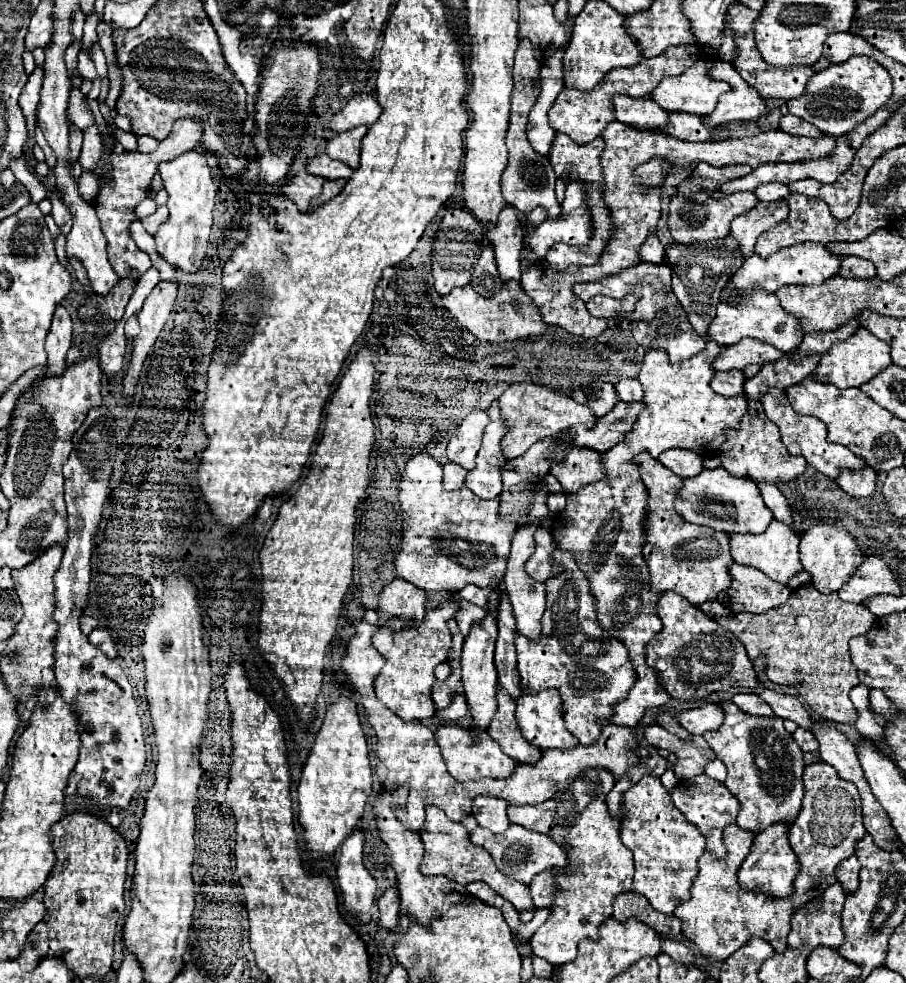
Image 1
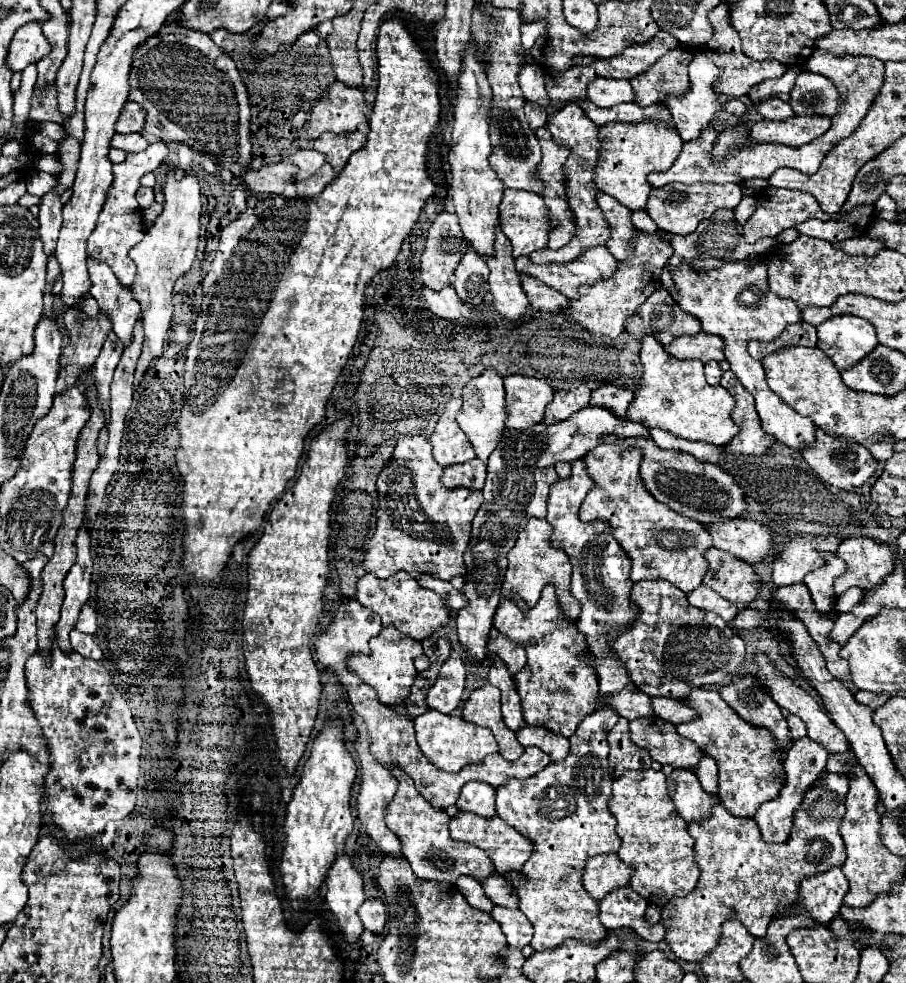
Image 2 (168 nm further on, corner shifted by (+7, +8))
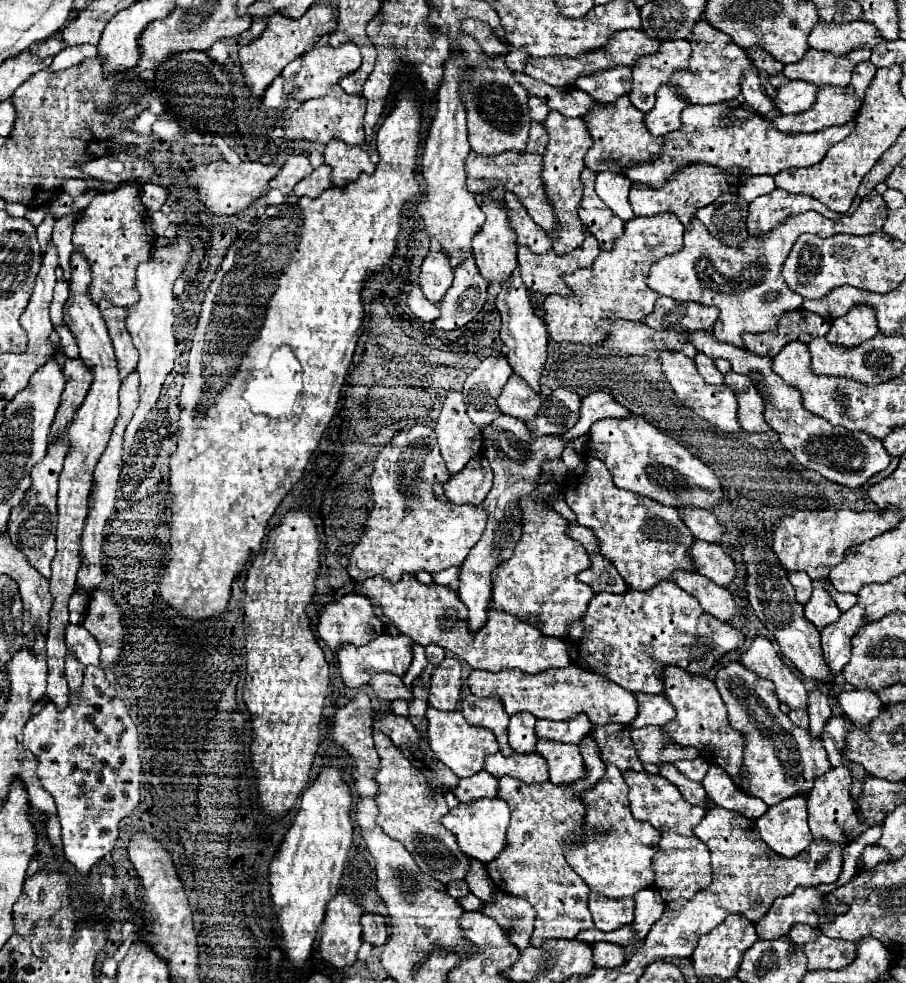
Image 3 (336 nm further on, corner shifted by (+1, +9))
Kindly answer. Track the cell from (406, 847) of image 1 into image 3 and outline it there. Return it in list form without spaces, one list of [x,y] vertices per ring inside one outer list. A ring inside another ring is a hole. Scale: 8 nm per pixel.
[[[360,692],[356,694],[354,700],[350,700],[344,708],[340,708],[336,712],[336,720],[334,720],[334,730],[332,736],[336,740],[336,744],[344,746],[348,750],[348,754],[354,758],[352,764],[352,778],[356,784],[356,790],[362,798],[376,798],[380,792],[380,786],[376,786],[376,772],[380,768],[380,756],[376,752],[374,740],[372,740],[372,704],[370,704],[370,696]]]

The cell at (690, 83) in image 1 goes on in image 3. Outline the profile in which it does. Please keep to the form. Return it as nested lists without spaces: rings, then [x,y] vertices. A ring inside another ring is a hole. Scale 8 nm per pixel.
[[[666,40],[660,44],[658,54],[642,56],[632,70],[630,102],[642,112],[650,112],[656,100],[656,90],[666,84],[674,72],[688,68],[690,54],[692,46],[688,40]]]

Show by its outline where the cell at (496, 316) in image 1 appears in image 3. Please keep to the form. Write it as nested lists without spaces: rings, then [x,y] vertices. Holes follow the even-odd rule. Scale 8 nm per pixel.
[[[418,286],[410,292],[410,296],[408,296],[408,306],[410,306],[412,312],[414,312],[420,320],[424,320],[424,322],[434,322],[434,320],[440,318],[440,306],[438,306],[436,302],[430,302],[430,300],[422,294],[422,290],[420,290]]]

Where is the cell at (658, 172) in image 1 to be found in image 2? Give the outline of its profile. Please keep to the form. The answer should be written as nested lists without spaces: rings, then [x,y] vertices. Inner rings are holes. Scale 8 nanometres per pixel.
[[[644,119],[642,123],[606,123],[600,127],[600,151],[594,169],[594,183],[602,193],[612,195],[628,209],[644,209],[652,189],[646,181],[648,173],[670,169],[680,149],[682,139],[668,127],[668,123],[658,123],[656,119]]]

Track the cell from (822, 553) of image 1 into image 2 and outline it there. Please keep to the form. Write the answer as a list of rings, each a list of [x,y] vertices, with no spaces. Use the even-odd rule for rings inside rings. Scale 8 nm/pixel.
[[[822,553],[822,557],[826,559],[826,565],[812,571],[810,575],[804,577],[804,583],[812,595],[812,601],[814,601],[814,607],[816,611],[822,611],[822,615],[826,613],[832,613],[834,611],[834,589],[832,589],[832,583],[838,575],[842,575],[846,571],[846,563],[836,557],[836,555],[828,555],[828,553]]]

